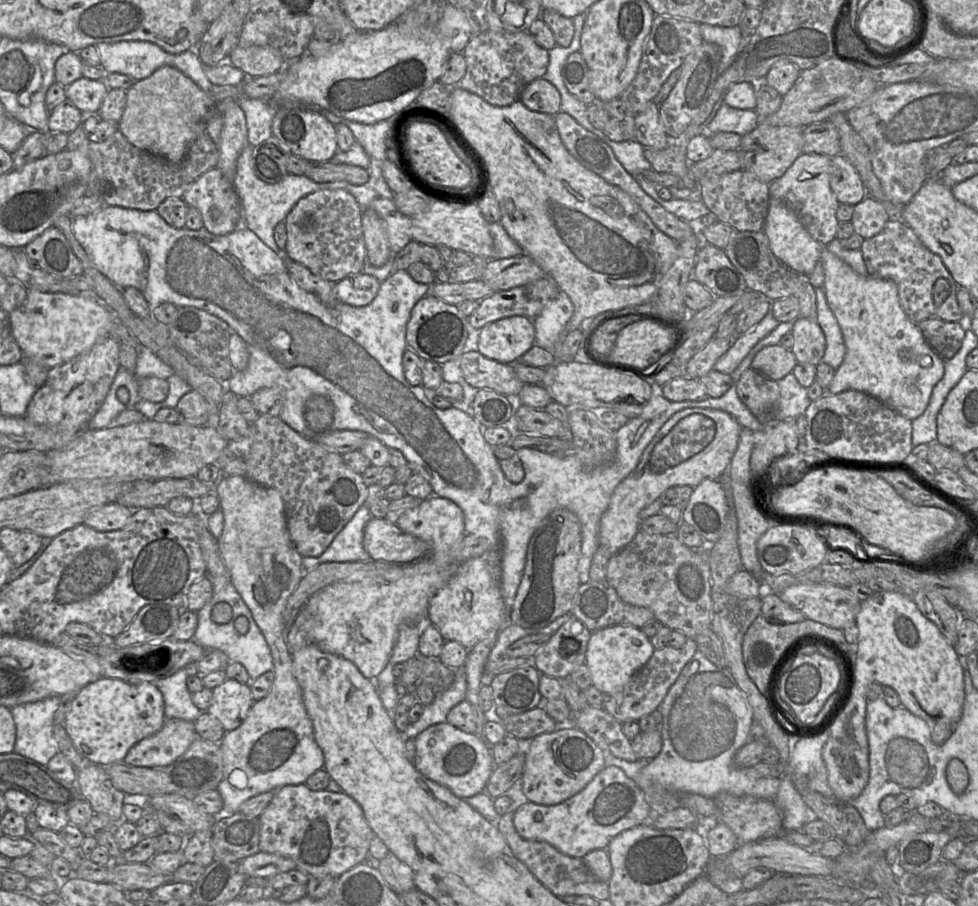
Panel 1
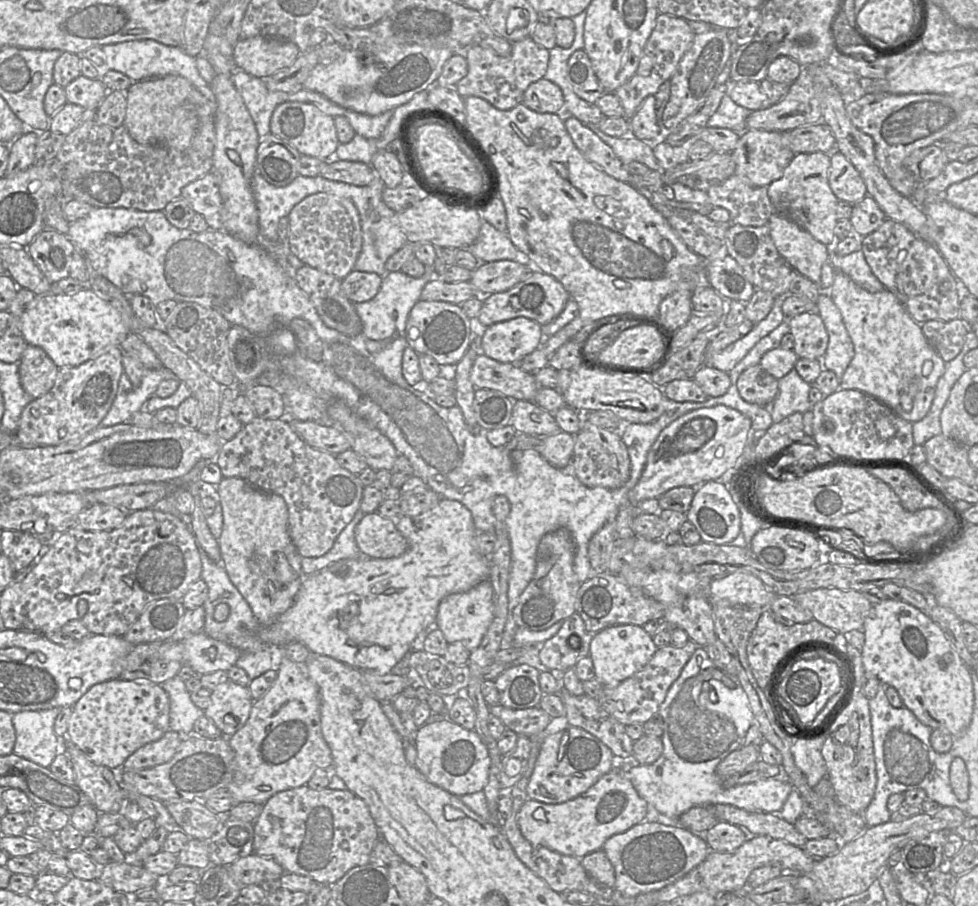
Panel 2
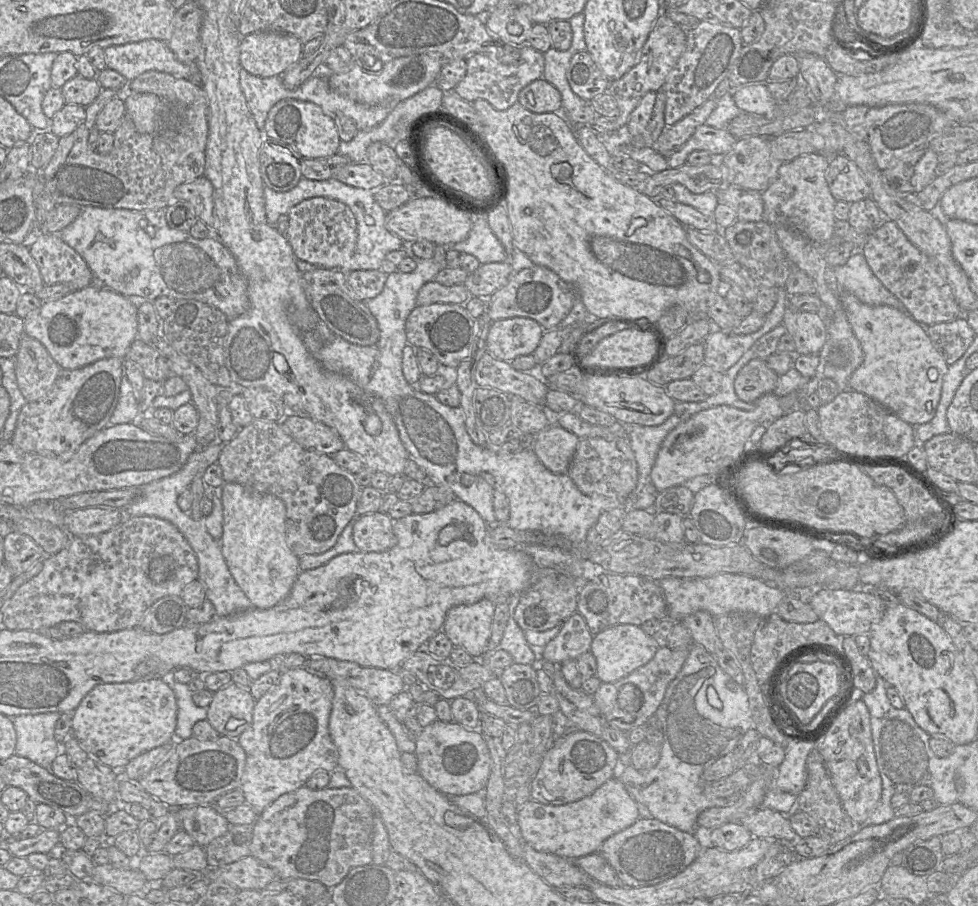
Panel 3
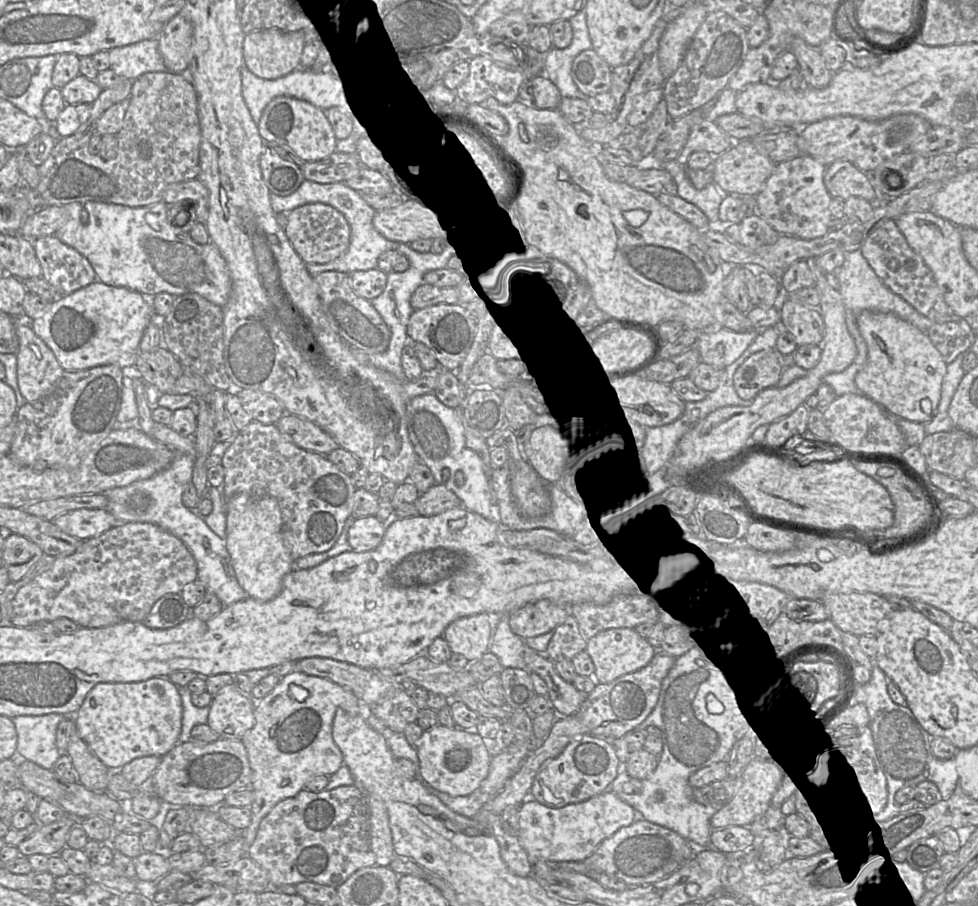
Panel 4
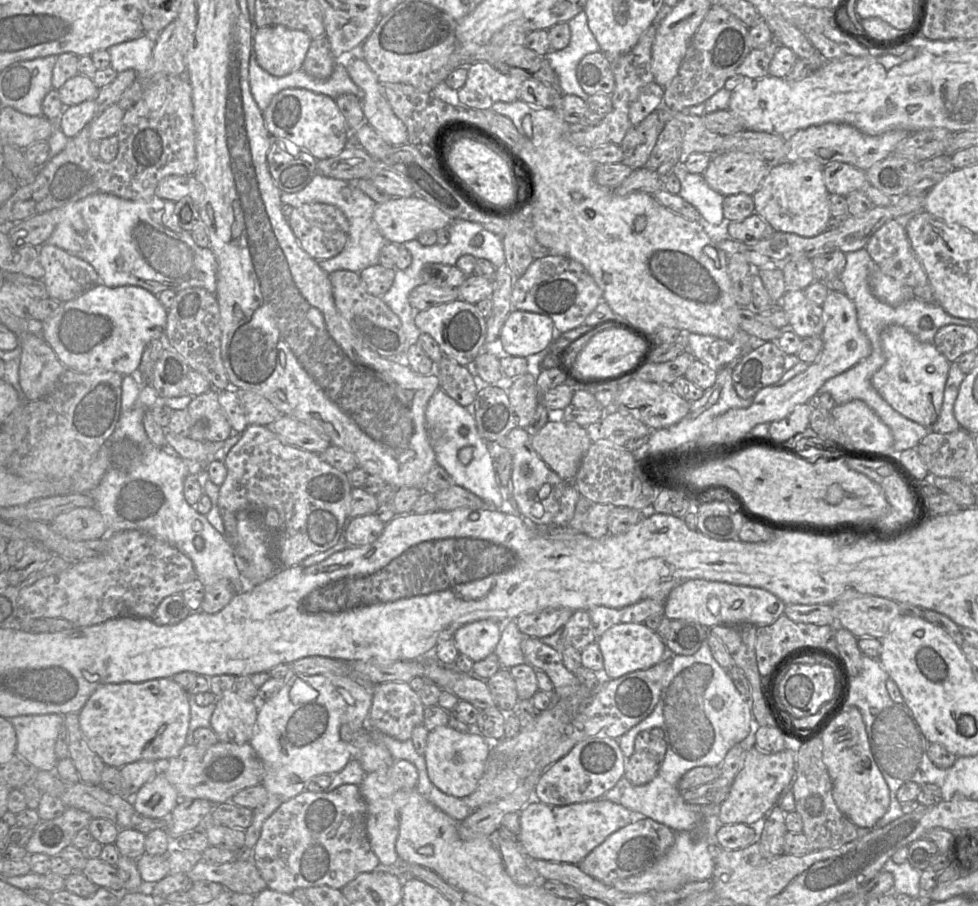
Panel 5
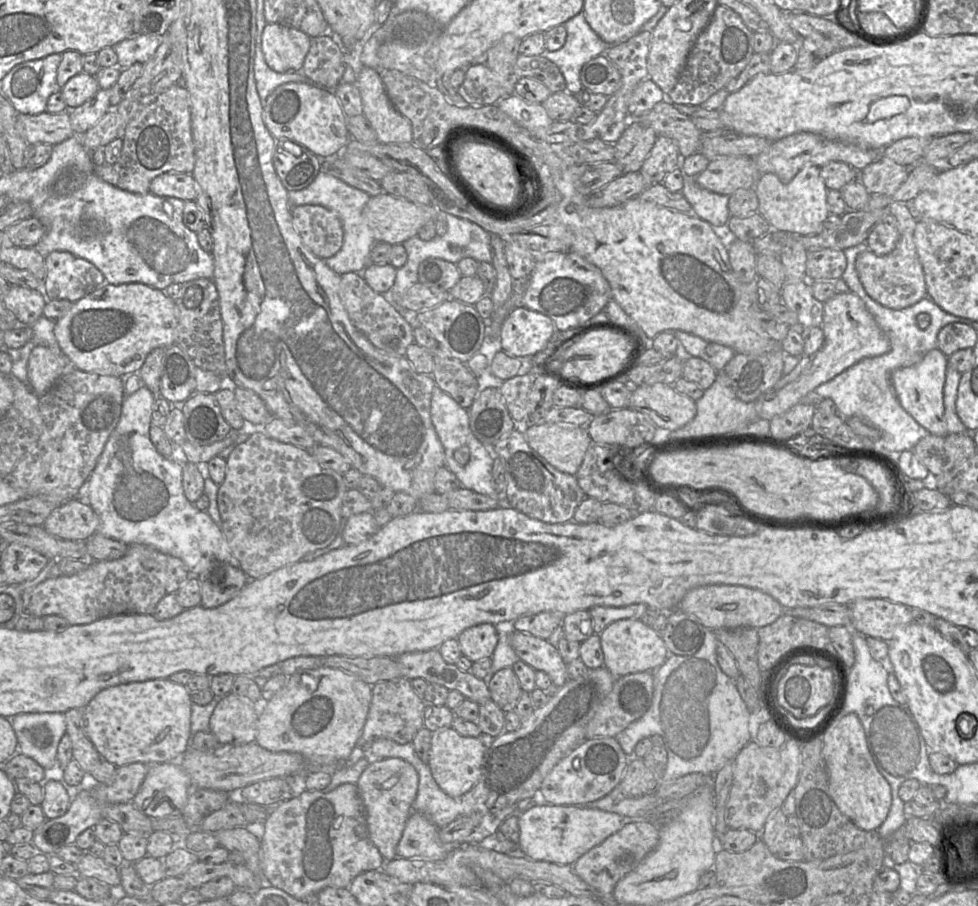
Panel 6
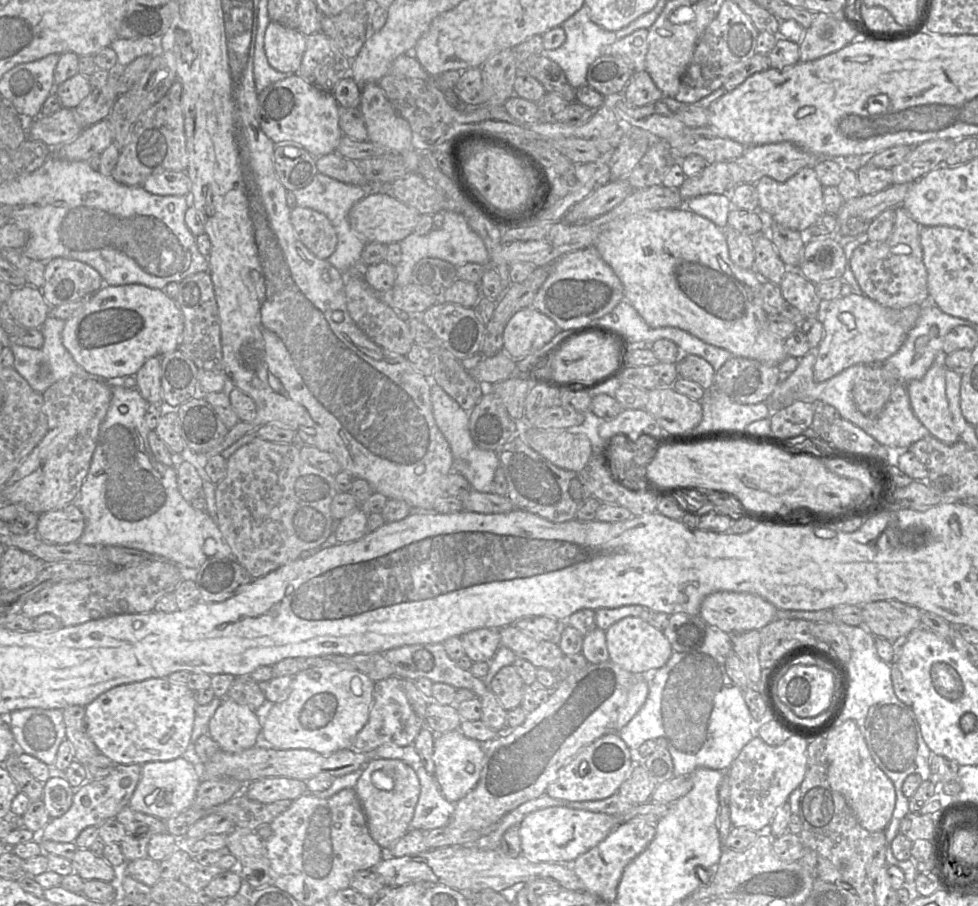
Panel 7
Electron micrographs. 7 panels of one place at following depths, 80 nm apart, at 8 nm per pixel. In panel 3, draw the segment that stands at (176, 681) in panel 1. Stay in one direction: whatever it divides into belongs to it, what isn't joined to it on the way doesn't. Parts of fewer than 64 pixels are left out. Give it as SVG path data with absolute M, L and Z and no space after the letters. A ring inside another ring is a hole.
M171 681L171 687L178 707L175 740L183 741L193 736L193 726L196 722L207 719L208 710L195 705L187 684Z

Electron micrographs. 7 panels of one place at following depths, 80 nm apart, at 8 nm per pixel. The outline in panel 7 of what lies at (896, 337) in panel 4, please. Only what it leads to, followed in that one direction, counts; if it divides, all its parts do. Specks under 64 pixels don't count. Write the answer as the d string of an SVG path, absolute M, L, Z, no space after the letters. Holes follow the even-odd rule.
M942 356L921 379L910 381L907 391L914 414L930 435L946 444L954 444L960 437L946 396L946 369Z

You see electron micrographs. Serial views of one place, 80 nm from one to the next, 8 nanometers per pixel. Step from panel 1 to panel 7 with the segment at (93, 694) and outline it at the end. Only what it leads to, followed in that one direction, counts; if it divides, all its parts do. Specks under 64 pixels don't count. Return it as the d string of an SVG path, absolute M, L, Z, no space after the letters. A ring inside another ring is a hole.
M150 678L116 686L99 695L85 706L86 728L99 752L115 764L174 760L188 757L197 705L187 684Z

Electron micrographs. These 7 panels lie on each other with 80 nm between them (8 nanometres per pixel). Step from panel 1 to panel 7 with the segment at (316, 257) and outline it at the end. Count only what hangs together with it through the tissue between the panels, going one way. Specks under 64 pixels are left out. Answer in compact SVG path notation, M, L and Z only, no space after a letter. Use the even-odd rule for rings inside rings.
M311 208L291 209L291 223L299 240L319 259L327 259L338 243L336 231L330 220Z

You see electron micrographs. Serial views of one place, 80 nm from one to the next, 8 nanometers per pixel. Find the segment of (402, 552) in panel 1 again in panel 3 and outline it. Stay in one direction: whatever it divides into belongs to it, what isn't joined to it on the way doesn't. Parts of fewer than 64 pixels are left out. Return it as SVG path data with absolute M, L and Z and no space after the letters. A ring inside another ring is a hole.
M378 511L356 516L352 535L360 552L385 552L397 543L392 519L388 514Z

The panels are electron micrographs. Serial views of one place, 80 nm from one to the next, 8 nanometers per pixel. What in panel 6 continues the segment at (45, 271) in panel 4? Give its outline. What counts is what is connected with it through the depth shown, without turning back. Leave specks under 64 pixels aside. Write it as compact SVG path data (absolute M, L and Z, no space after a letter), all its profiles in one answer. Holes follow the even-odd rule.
M51 252L45 257L45 268L46 275L42 281L42 290L47 300L67 300L75 303L105 284L103 274L93 264L69 252Z

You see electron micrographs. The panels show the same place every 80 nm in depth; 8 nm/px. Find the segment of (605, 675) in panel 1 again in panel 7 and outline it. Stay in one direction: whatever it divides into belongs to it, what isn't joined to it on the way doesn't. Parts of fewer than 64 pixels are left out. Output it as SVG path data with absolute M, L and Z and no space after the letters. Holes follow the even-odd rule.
M625 617L606 631L609 660L634 675L653 675L670 659L673 650L663 632L657 630L641 617Z

